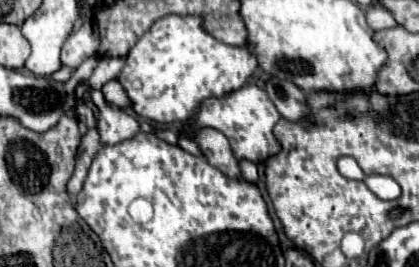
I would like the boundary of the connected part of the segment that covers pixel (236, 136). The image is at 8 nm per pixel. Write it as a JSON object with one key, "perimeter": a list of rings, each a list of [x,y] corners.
{"perimeter":[[[245,85],[221,99],[207,99],[199,107],[197,115],[193,119],[189,119],[189,125],[183,131],[189,133],[193,129],[213,127],[229,139],[231,149],[237,159],[249,159],[253,163],[259,163],[259,161],[265,161],[267,157],[279,153],[279,149],[281,149],[279,141],[273,135],[273,127],[279,119],[281,119],[279,111],[275,109],[275,105],[271,105],[271,99],[267,97],[267,93],[263,89],[259,89],[257,85]]]}

